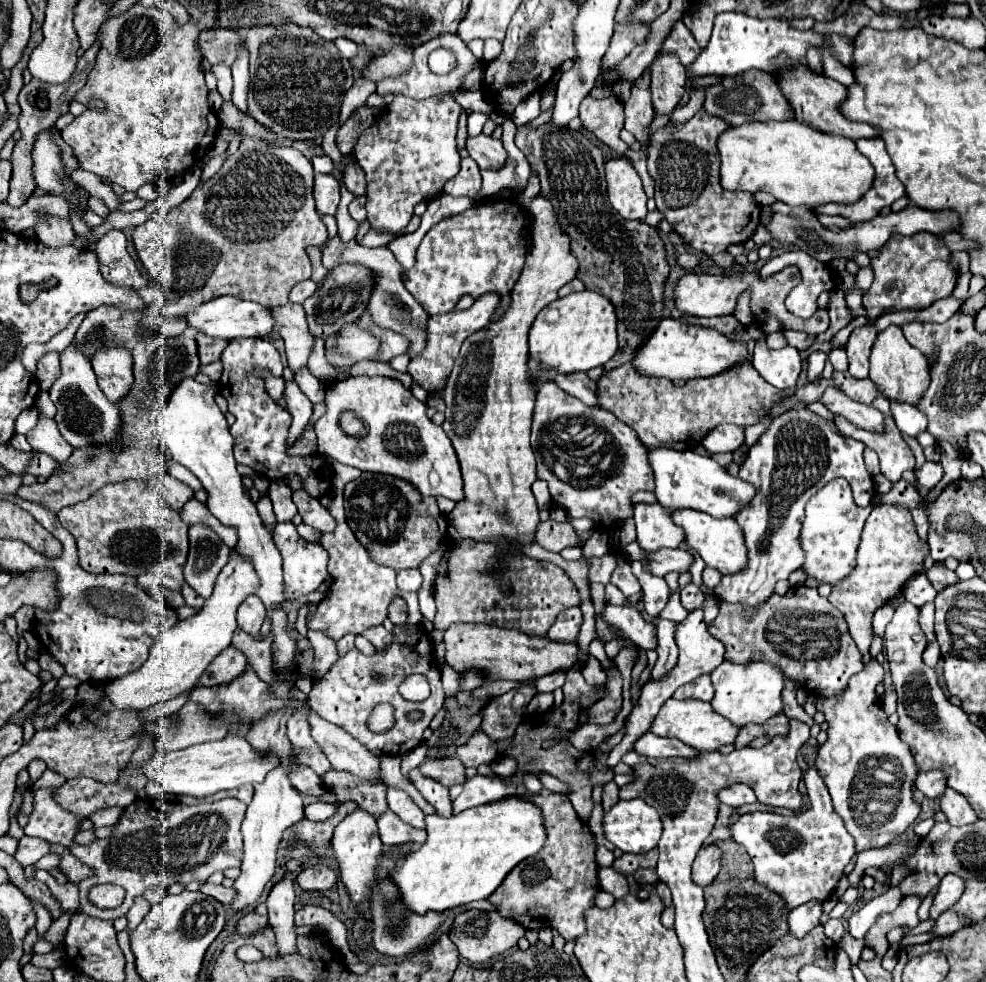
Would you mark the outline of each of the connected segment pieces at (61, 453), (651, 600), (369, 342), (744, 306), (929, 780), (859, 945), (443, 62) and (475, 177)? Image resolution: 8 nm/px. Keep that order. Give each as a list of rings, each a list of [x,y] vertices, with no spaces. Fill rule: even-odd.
[[[39,416],[37,426],[27,432],[27,442],[31,444],[33,450],[45,452],[61,464],[71,456],[71,450],[73,450],[71,444],[67,444],[63,440],[63,436],[59,434],[59,428],[57,428],[55,420],[45,418],[45,416]]]
[[[633,566],[633,574],[639,580],[641,590],[643,590],[645,610],[651,616],[659,616],[659,612],[665,608],[665,604],[669,602],[669,596],[671,596],[667,582],[663,578],[647,572],[643,566]]]
[[[347,324],[339,332],[337,350],[353,356],[355,360],[365,360],[379,352],[379,340],[371,332],[363,332],[357,324]]]
[[[743,294],[741,298],[739,298],[739,304],[737,304],[739,308],[735,310],[735,318],[743,324],[743,326],[749,326],[751,324],[751,312],[749,312],[749,298]]]
[[[919,772],[915,784],[927,798],[937,798],[943,794],[943,788],[947,788],[947,776],[943,776],[943,772]]]
[[[845,934],[841,938],[839,946],[849,954],[849,958],[851,958],[853,964],[859,962],[859,956],[861,956],[861,950],[863,950],[863,940],[855,940],[855,938],[851,938],[851,934]]]
[[[439,48],[435,52],[431,52],[431,70],[435,74],[447,74],[455,68],[455,56],[445,50],[445,48]]]
[[[471,158],[461,160],[461,170],[445,184],[445,192],[451,196],[477,196],[481,190],[481,170]]]

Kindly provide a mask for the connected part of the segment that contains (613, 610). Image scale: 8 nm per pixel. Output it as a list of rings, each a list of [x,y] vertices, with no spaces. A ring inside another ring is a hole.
[[[607,604],[605,612],[601,616],[609,624],[617,626],[635,644],[639,644],[639,648],[643,648],[643,650],[655,650],[657,648],[657,632],[655,632],[653,624],[645,622],[643,616],[635,608]]]

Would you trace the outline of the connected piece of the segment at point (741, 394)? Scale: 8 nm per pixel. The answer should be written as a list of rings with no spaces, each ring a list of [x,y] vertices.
[[[631,362],[605,372],[603,378],[597,382],[599,388],[599,406],[613,412],[621,422],[631,426],[641,442],[647,448],[673,448],[673,450],[691,450],[701,444],[703,436],[719,426],[719,424],[741,424],[741,426],[751,426],[761,420],[769,418],[769,412],[783,400],[781,392],[775,390],[771,384],[767,384],[759,372],[751,364],[743,364],[739,368],[733,368],[731,372],[711,376],[711,378],[693,378],[687,380],[685,386],[677,388],[671,380],[667,378],[655,378],[655,376],[643,376],[641,372],[635,372],[635,366]]]

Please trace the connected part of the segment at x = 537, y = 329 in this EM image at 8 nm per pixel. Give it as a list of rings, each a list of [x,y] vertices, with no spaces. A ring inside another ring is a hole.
[[[577,292],[569,294],[567,298],[559,298],[551,302],[547,308],[543,308],[537,316],[537,320],[531,326],[529,332],[529,378],[533,382],[545,382],[541,376],[531,376],[531,370],[543,368],[545,372],[555,370],[557,374],[573,374],[573,372],[589,372],[591,368],[603,366],[607,360],[611,360],[617,352],[617,318],[613,304],[597,294],[597,292]]]

